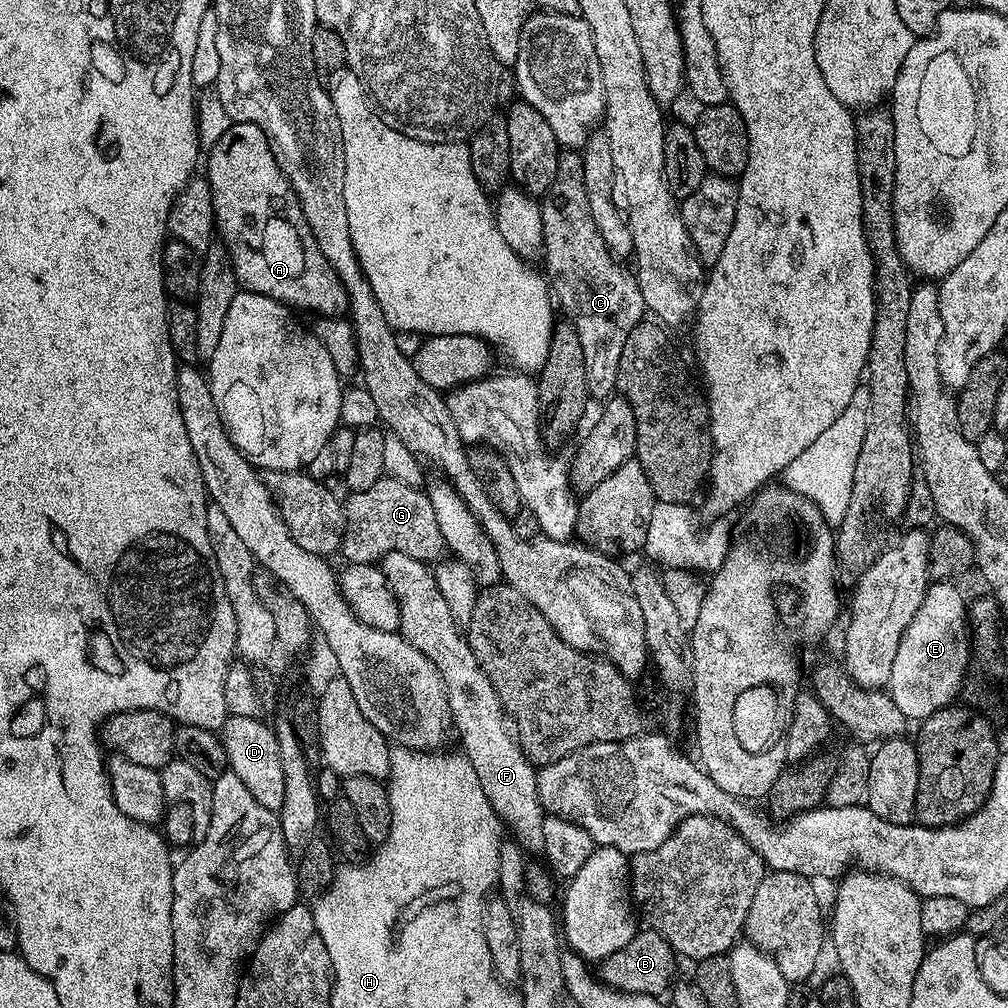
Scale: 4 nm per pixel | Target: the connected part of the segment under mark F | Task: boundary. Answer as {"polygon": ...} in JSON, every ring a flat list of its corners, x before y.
{"polygon":[[391,552,379,561,378,567,384,571,386,582,390,590,394,590,394,598,398,602,400,611,400,635,404,636,414,650,422,650,430,662,438,670,438,674,444,683,444,689,448,695,448,709,452,715,452,728,460,735,459,747,462,755,468,759,470,766,474,766,474,774,478,774,478,782,482,782,482,790,490,802,490,806,496,812,501,825,506,829,513,841,524,849,525,853,543,853,542,822,546,815,544,807,538,798,538,786,536,785,537,769,524,751,521,750,516,738,515,731,509,721,508,715,504,713,502,702,490,686,490,678,486,678,486,670,478,666,478,658,468,645,467,635,462,631,461,625,454,618,446,598,442,598,442,590,438,590,435,571,425,561,418,558,410,558,410,554,398,554]]}

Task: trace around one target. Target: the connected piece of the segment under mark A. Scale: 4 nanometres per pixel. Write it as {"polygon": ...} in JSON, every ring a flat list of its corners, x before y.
{"polygon":[[233,122,207,153,206,164,207,160,216,231,234,262,241,289,269,296,296,310,309,308,321,317,343,317,349,311,346,290,318,250,300,200,282,174,263,130]]}

